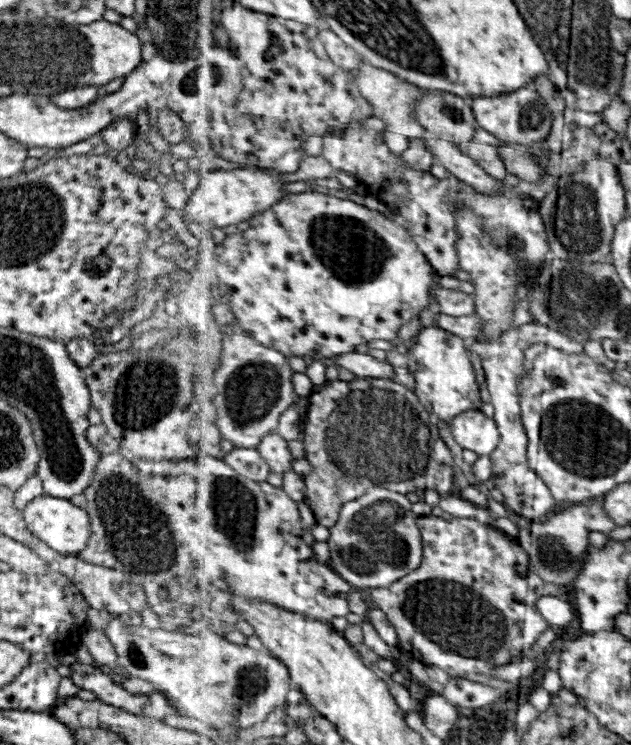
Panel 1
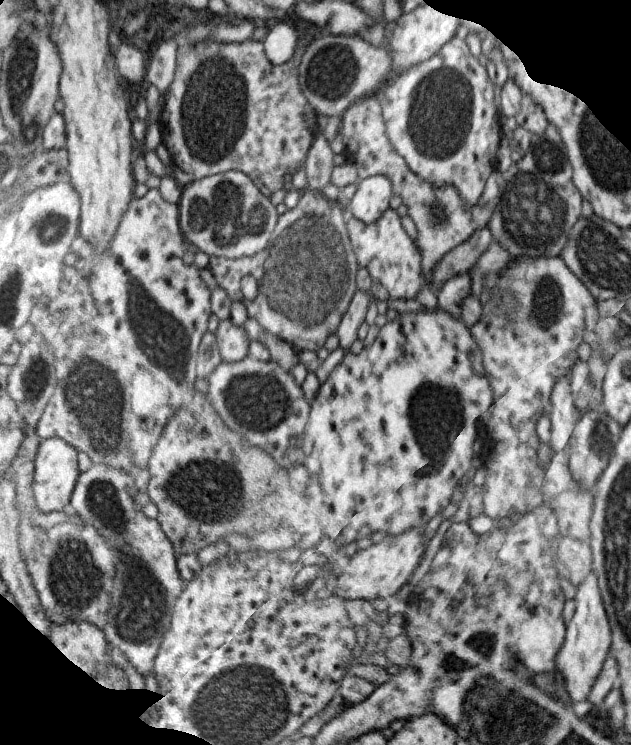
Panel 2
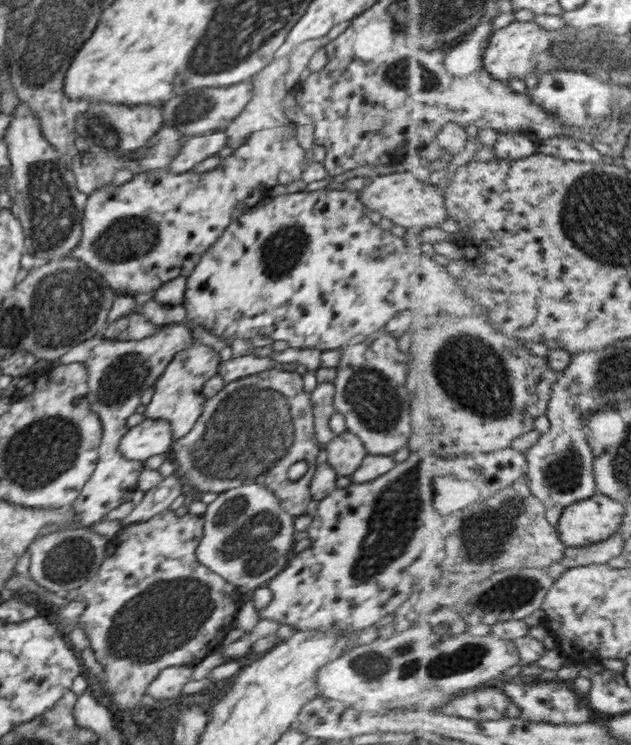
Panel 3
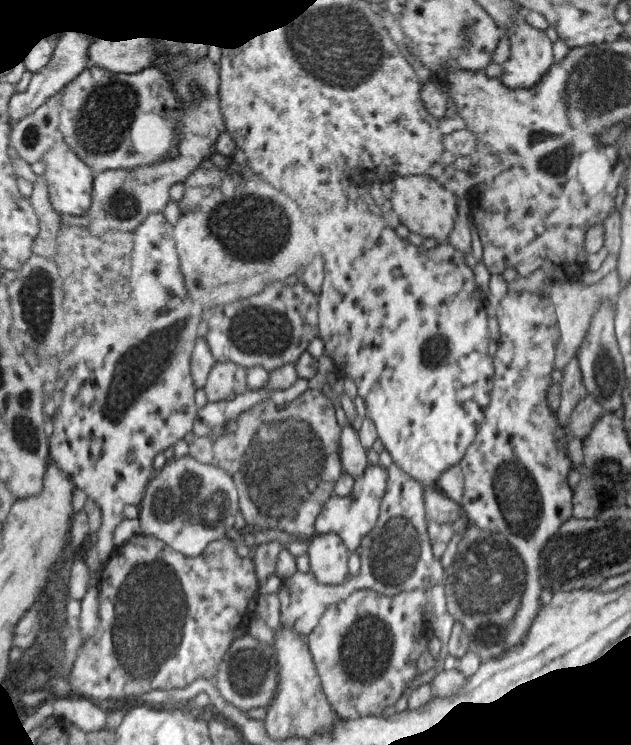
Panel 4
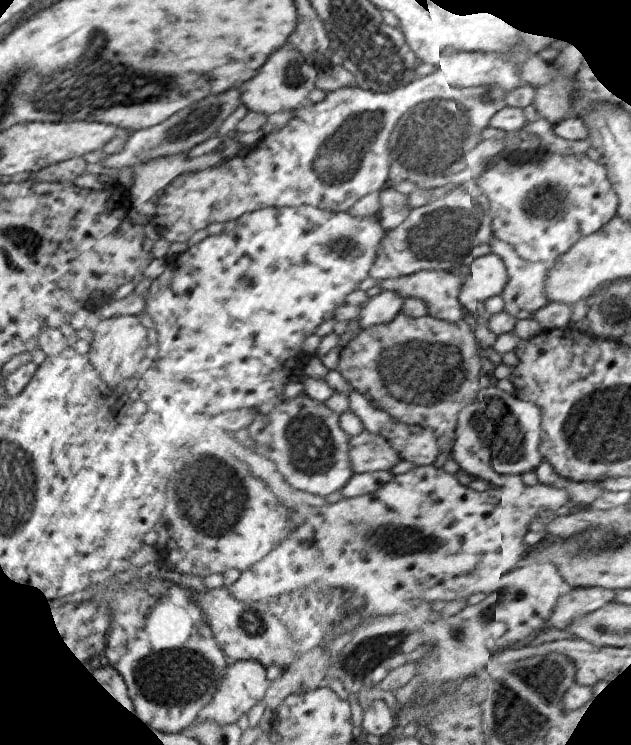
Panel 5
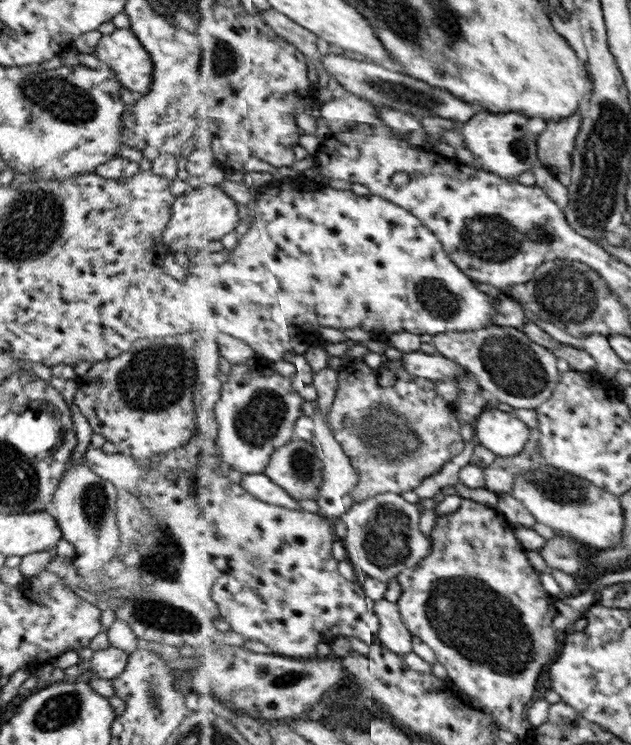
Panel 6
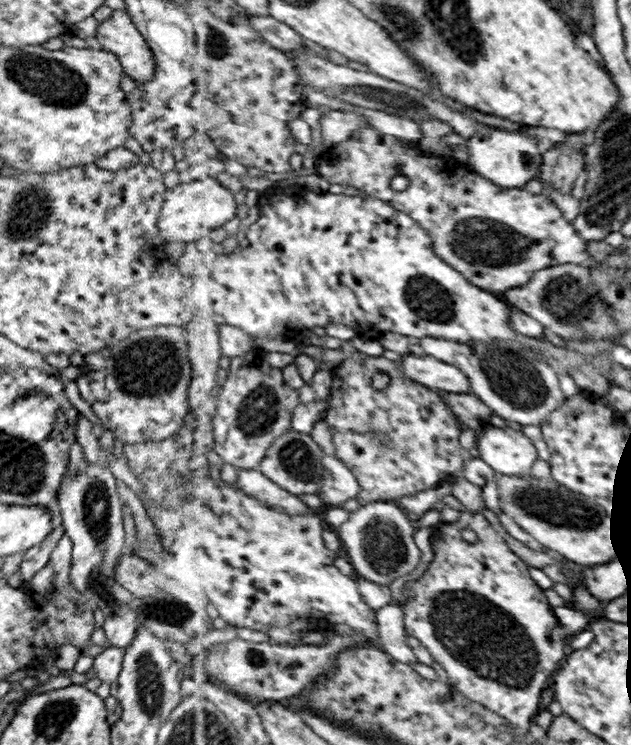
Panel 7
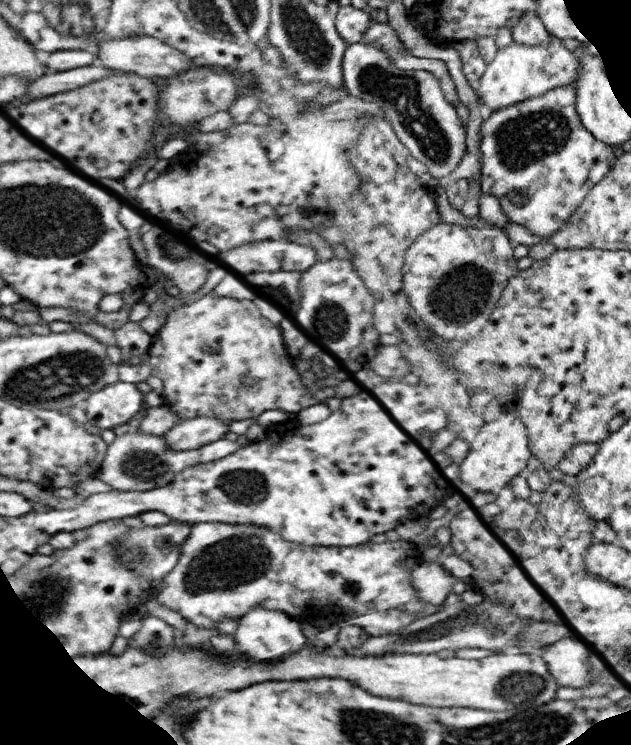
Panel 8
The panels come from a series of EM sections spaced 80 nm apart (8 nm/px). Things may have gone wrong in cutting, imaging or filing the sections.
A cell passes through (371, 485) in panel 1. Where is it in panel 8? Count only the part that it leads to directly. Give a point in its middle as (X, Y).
(198, 358)

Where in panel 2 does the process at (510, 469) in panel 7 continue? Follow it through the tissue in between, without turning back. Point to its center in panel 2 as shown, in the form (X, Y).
(372, 198)

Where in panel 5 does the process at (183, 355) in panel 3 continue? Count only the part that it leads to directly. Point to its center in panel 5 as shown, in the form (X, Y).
(440, 287)

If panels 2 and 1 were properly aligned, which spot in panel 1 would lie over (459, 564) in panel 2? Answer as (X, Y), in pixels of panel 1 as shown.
(268, 142)

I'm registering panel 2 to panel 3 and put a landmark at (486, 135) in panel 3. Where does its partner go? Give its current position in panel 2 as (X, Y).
(375, 675)

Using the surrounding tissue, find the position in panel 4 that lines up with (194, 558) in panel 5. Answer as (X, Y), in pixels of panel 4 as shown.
(201, 185)

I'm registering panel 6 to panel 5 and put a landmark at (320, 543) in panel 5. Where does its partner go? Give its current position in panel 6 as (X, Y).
(192, 493)

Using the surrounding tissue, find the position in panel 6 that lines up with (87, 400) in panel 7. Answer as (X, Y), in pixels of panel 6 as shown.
(86, 413)

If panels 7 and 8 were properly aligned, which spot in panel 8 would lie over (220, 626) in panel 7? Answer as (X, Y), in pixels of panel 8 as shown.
(259, 113)

